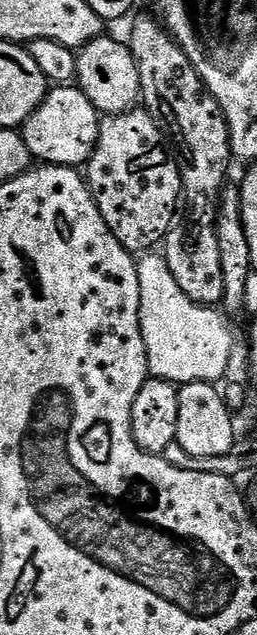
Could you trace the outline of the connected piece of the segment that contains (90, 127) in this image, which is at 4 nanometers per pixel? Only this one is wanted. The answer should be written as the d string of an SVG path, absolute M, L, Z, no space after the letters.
M53 86L42 104L25 119L20 134L34 161L80 169L88 165L95 150L102 119L102 113L98 112L82 88Z

